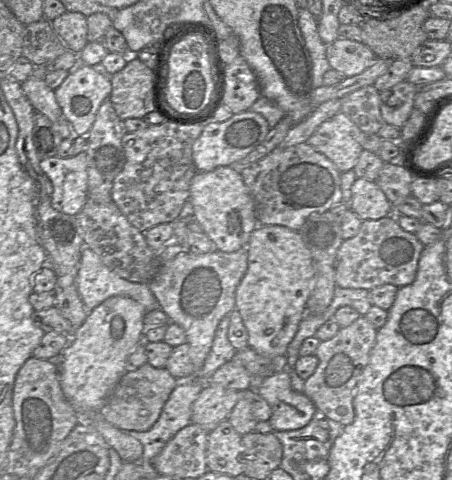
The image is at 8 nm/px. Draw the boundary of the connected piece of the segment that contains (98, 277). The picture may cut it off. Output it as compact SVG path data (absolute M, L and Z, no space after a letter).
M84 246L76 278L77 290L88 312L113 296L126 296L140 303L146 311L159 305L147 283L136 283L108 269L91 248Z

